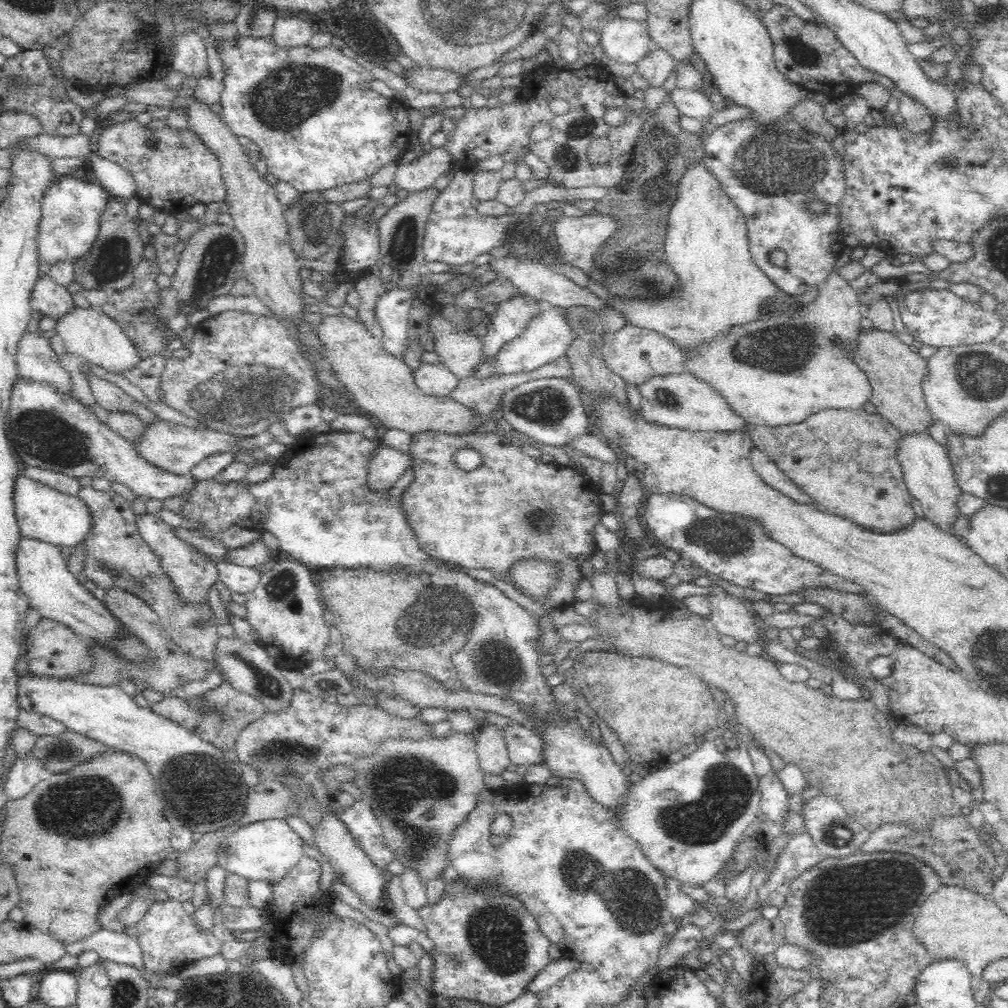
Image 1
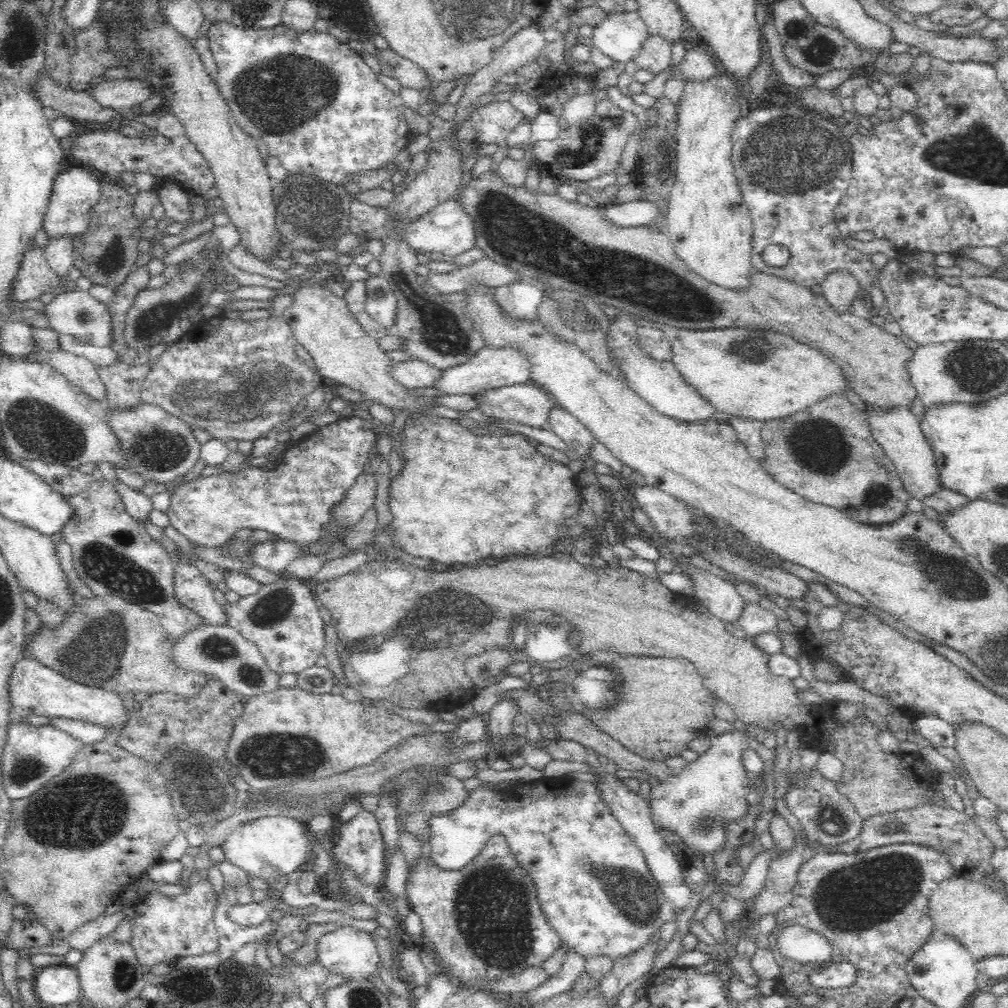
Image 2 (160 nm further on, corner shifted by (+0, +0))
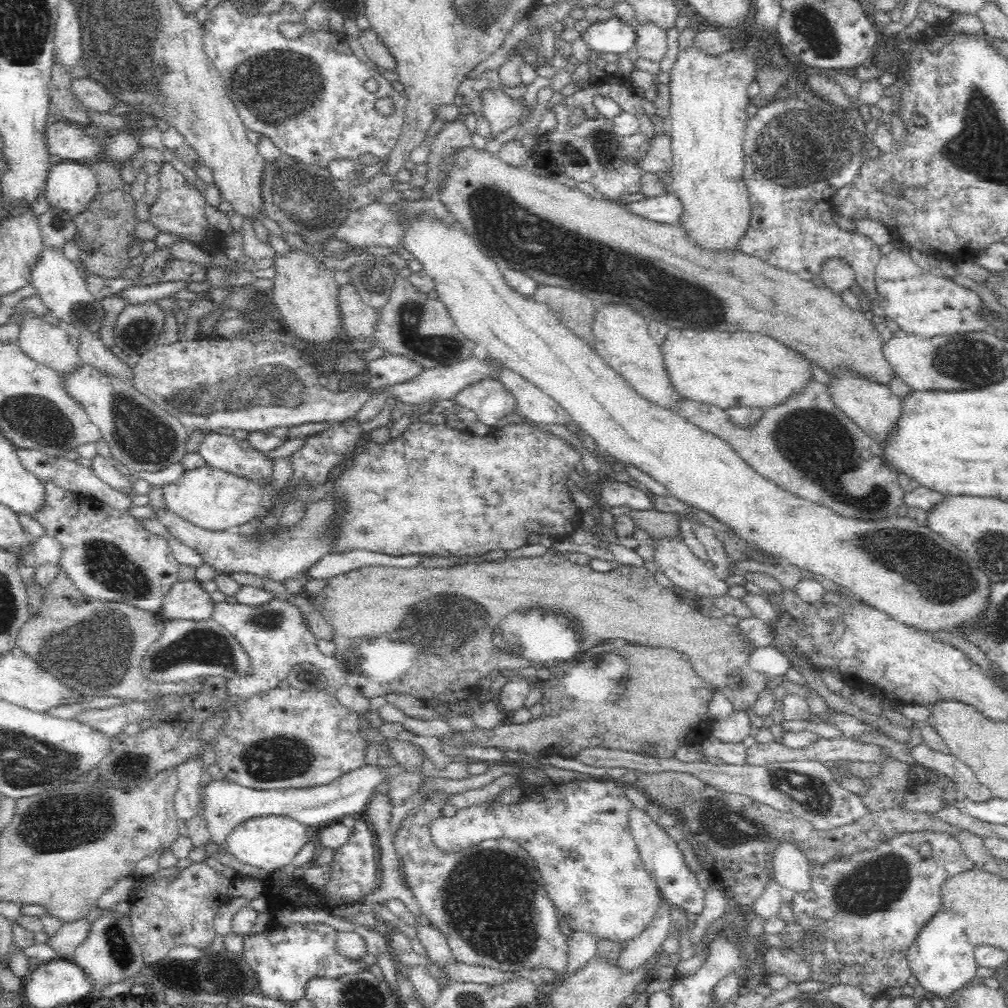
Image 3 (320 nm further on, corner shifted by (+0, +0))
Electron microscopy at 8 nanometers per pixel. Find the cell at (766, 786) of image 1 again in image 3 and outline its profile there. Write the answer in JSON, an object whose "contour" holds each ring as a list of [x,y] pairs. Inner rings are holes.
{"contour":[[[780,840],[772,852],[772,876],[784,888],[795,892],[809,887],[808,859],[794,842]]]}

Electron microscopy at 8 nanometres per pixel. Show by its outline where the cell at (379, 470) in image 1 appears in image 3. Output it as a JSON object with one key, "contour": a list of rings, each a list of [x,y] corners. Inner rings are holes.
{"contour":[[[328,489],[322,500],[311,504],[306,514],[288,529],[272,533],[260,532],[259,535],[245,536],[233,530],[211,532],[202,530],[185,520],[181,520],[166,508],[154,508],[161,522],[170,529],[178,540],[202,555],[204,563],[218,568],[223,573],[248,572],[270,580],[284,581],[295,574],[310,569],[320,558],[334,553],[334,546],[340,538],[340,524],[344,522],[345,507],[349,506],[346,495]]]}

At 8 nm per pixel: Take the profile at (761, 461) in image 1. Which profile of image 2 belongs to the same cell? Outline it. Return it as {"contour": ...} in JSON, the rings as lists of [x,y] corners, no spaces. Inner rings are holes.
{"contour":[[[731,415],[724,417],[723,420],[732,423],[732,426],[736,429],[736,433],[738,433],[738,437],[746,445],[748,453],[750,453],[752,458],[755,458],[760,465],[762,465],[762,462],[768,460],[765,443],[762,441],[762,422]]]}

